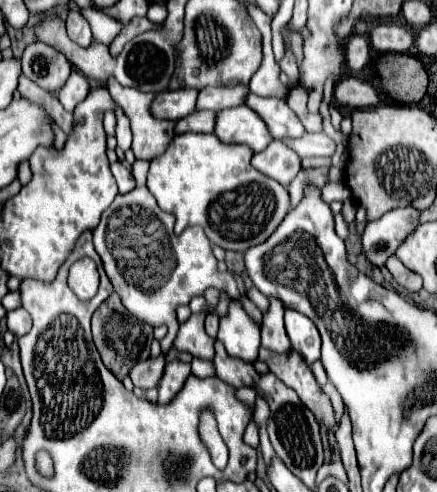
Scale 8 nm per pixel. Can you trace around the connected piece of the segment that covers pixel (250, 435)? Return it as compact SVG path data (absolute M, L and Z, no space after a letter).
M251 421L249 427L245 429L245 433L243 433L243 441L249 443L253 449L259 447L259 433L257 433L257 427L255 427L255 421Z

